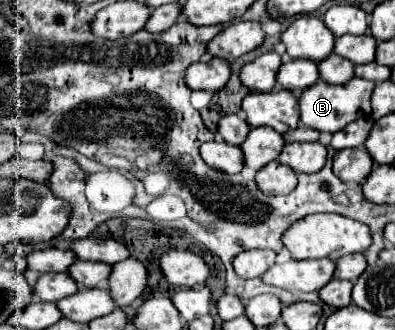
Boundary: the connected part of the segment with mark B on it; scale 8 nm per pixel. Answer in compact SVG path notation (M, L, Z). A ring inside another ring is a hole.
M351 78L347 84L339 84L339 86L315 82L307 90L303 90L303 94L299 98L299 110L301 110L299 120L301 120L301 124L305 124L309 128L333 134L339 128L343 128L345 124L371 114L373 88L375 88L375 84L371 80L359 80L359 78Z

